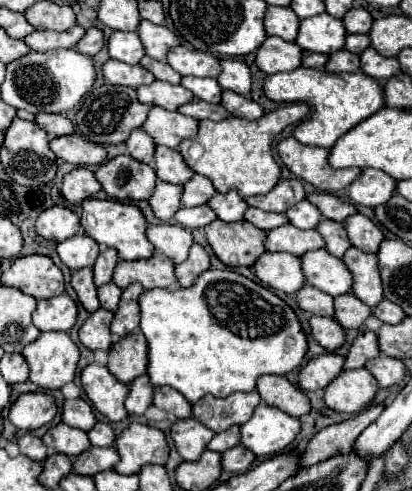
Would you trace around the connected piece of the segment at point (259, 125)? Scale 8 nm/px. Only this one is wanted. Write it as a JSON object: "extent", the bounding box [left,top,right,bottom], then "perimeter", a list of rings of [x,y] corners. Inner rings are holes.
{"extent":[180,104,310,198],"perimeter":[[[286,104],[278,110],[264,114],[260,120],[226,118],[222,122],[202,120],[198,136],[180,144],[180,154],[194,172],[208,176],[220,194],[238,190],[242,198],[270,192],[280,180],[280,164],[272,154],[272,138],[278,136],[286,126],[300,124],[310,112],[308,104]]]}

